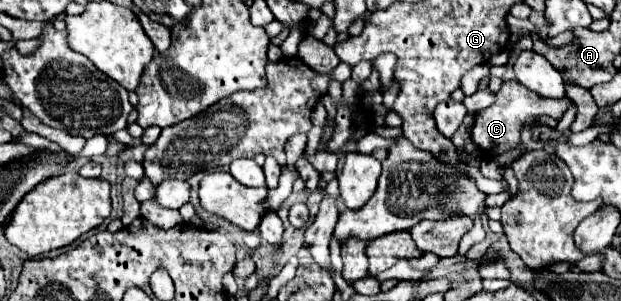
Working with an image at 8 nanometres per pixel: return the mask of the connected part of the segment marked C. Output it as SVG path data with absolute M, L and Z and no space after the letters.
M505 81L503 87L499 89L499 93L495 95L495 103L487 109L481 109L475 115L475 125L471 129L471 137L481 147L481 151L485 155L499 157L501 153L517 147L521 125L525 119L529 119L533 115L549 115L549 117L559 119L571 105L573 105L573 101L569 97L565 97L565 99L541 99L541 95L533 95L533 91L529 91L521 83Z

